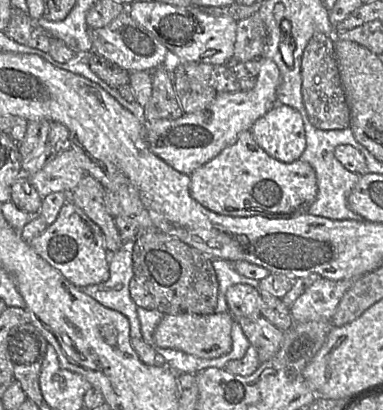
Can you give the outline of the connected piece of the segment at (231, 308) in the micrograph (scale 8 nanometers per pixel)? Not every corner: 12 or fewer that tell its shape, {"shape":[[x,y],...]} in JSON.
{"shape":[[247,284],[225,292],[225,303],[235,318],[256,319],[261,292]]}

